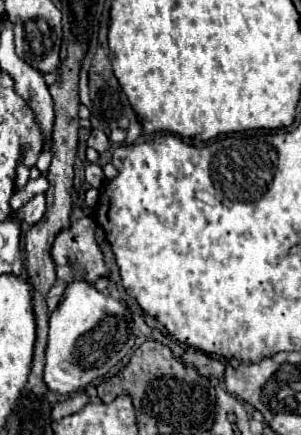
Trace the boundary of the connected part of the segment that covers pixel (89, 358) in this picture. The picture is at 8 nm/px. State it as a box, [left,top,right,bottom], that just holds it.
[45,280,135,394]

